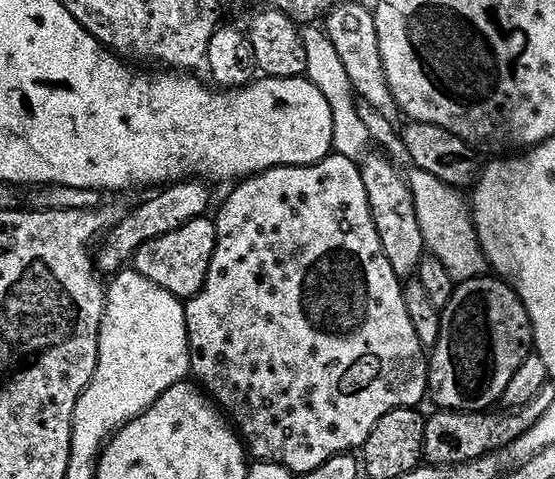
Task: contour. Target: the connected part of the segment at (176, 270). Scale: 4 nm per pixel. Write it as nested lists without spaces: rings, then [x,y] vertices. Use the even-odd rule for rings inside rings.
[[[214,210],[212,213],[188,221],[176,231],[141,243],[137,247],[135,258],[133,255],[132,264],[134,260],[134,265],[132,266],[140,275],[148,278],[160,288],[164,288],[165,291],[170,292],[183,302],[192,298],[200,298],[210,284],[210,274],[214,274],[214,258],[218,258],[218,242],[222,242],[222,212]]]

